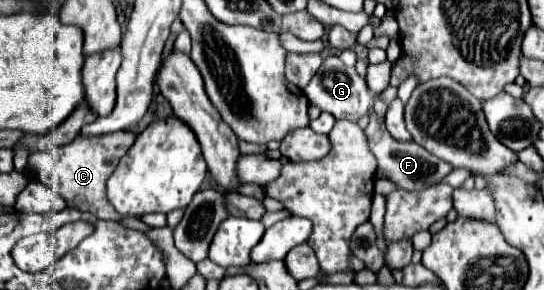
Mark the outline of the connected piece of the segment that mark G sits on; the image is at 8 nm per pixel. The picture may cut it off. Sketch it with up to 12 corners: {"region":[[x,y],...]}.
{"region":[[338,57],[304,87],[310,105],[356,121],[374,103],[366,81]]}

